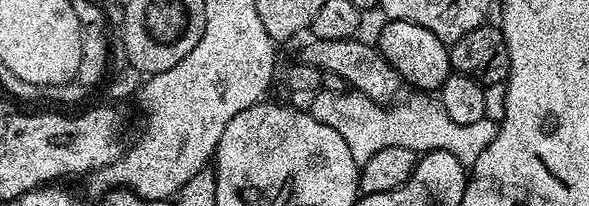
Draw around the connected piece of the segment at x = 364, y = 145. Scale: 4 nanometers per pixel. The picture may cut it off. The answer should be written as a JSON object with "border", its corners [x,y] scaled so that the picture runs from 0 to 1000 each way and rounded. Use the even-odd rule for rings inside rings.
{"border":[[[543,442],[533,456],[526,476],[525,544],[531,578],[538,578],[538,597],[565,617],[565,636],[572,636],[572,655],[579,655],[579,675],[593,694],[593,738],[611,806],[652,714],[694,714],[694,733],[708,752],[762,733],[769,772],[798,811],[810,791],[817,733],[823,733],[823,714],[837,694],[844,641],[842,592],[834,592],[832,563],[810,578],[810,597],[769,597],[769,578],[756,558],[752,515],[732,461],[698,461],[705,471],[694,476],[693,490],[679,485],[659,519],[640,505],[618,451],[587,447]]]}

